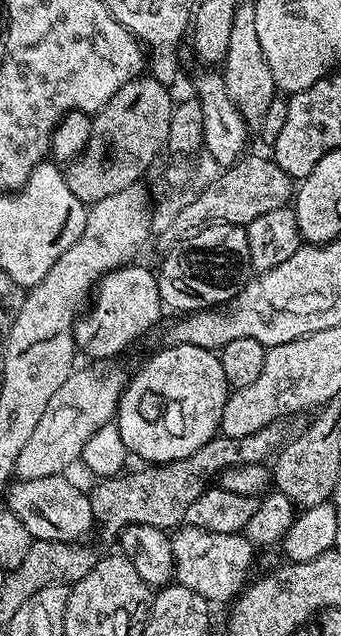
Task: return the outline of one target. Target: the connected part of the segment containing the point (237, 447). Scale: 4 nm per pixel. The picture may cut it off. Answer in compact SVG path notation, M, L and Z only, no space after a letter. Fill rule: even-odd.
M282 422L265 423L248 430L251 431L248 435L220 433L201 445L201 449L197 449L190 459L147 465L144 471L128 470L109 479L99 479L96 487L89 491L98 530L115 537L129 525L178 528L183 523L189 505L193 505L193 501L197 501L197 497L201 497L201 493L205 493L218 480L226 467L267 463L285 442L283 426Z

